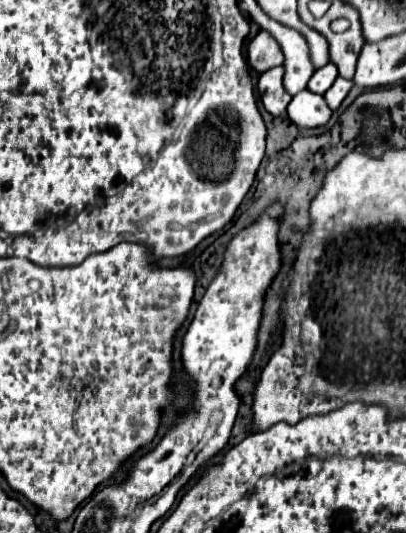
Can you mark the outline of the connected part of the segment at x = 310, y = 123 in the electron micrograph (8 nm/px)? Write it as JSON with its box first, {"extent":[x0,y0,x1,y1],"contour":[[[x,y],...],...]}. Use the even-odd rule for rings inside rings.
{"extent":[287,89,331,129],"contour":[[[303,89],[289,103],[287,115],[301,129],[311,129],[311,127],[323,127],[331,117],[331,109],[323,95]]]}

